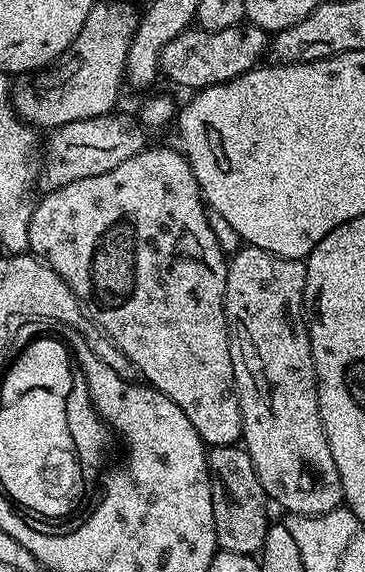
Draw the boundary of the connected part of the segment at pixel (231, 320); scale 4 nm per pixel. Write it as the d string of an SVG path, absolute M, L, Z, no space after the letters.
M246 245L228 259L227 284L225 285L225 322L229 325L229 351L233 361L233 381L235 397L241 407L241 437L245 451L251 456L251 464L255 464L255 472L259 476L259 484L263 484L266 495L274 503L285 509L289 514L326 514L342 505L341 477L339 468L335 468L335 460L331 456L331 448L327 444L325 429L321 423L321 413L317 403L317 376L313 373L313 353L309 347L309 332L306 319L303 317L305 301L305 281L307 272L305 264L299 258L280 258L266 250Z

